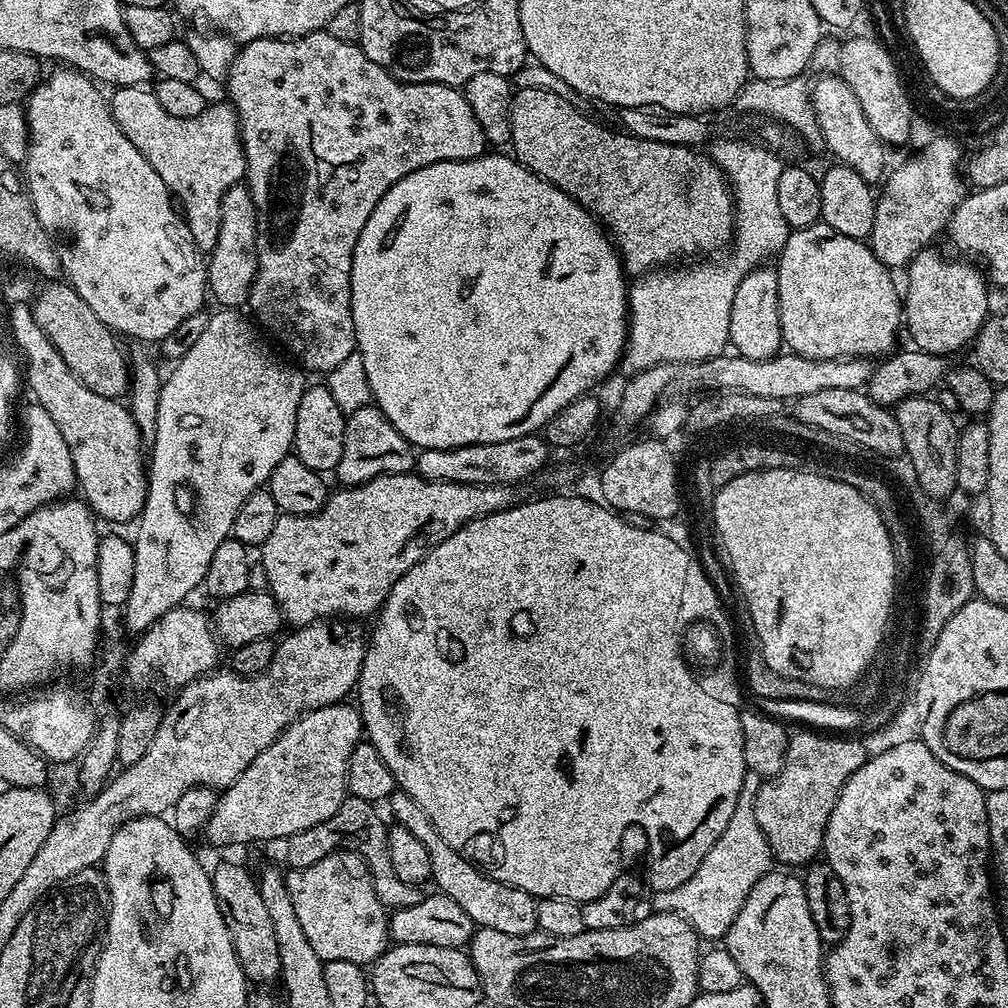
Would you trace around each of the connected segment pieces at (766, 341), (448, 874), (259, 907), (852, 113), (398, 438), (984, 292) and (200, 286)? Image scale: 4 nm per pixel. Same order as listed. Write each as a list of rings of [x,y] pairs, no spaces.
[[[761,266],[750,270],[750,274],[746,274],[742,282],[738,282],[738,290],[734,290],[734,302],[730,306],[730,326],[726,333],[727,343],[736,347],[733,349],[737,356],[765,360],[781,351],[783,339],[776,269]]]
[[[395,791],[386,801],[386,807],[392,811],[392,820],[395,823],[406,826],[414,835],[422,841],[422,846],[430,850],[430,866],[432,867],[433,885],[437,884],[439,891],[449,896],[466,914],[470,914],[473,925],[490,930],[498,930],[501,934],[514,934],[525,936],[537,931],[536,927],[536,901],[537,897],[526,894],[526,890],[518,890],[509,884],[498,882],[481,872],[475,864],[471,864],[465,856],[460,856],[458,850],[446,846],[446,838],[434,830],[434,822],[426,818],[426,810],[410,798],[410,794]]]
[[[220,864],[216,869],[211,869],[210,875],[218,910],[230,930],[234,954],[238,954],[245,978],[256,986],[275,985],[280,978],[278,941],[274,938],[270,910],[266,910],[266,902],[262,902],[260,887],[256,885],[256,876],[248,873],[240,864]]]
[[[824,74],[819,78],[821,80],[817,84],[811,85],[812,109],[824,139],[823,147],[829,148],[839,163],[862,174],[864,180],[883,181],[886,175],[886,167],[884,168],[886,146],[880,141],[878,134],[870,130],[870,122],[866,122],[866,114],[862,114],[862,106],[858,102],[858,97],[854,95],[854,90],[850,90],[844,77],[839,74]]]
[[[369,406],[362,410],[347,413],[344,421],[344,441],[342,442],[342,458],[334,470],[344,486],[365,484],[386,474],[402,474],[411,472],[416,467],[417,449],[382,414],[382,410]]]
[[[932,246],[921,249],[906,265],[908,292],[906,288],[902,296],[902,320],[919,351],[948,358],[951,352],[967,344],[969,347],[988,319],[990,284],[979,267],[976,269],[964,260],[951,260],[934,249]]]
[[[67,66],[57,68],[59,68],[57,72],[52,72],[49,76],[47,73],[41,79],[40,83],[33,88],[31,96],[26,100],[28,156],[22,165],[22,175],[28,186],[28,196],[32,199],[32,205],[38,214],[38,222],[42,222],[42,226],[49,234],[61,232],[62,235],[72,239],[68,248],[61,247],[59,249],[60,267],[67,283],[71,284],[73,290],[84,299],[86,306],[90,306],[90,310],[94,310],[94,314],[98,314],[98,318],[102,318],[104,325],[121,337],[133,336],[136,342],[144,342],[140,340],[158,342],[162,338],[166,338],[166,334],[170,334],[170,330],[182,326],[182,322],[186,322],[194,313],[205,307],[204,296],[206,300],[209,295],[208,265],[200,249],[192,243],[190,230],[178,215],[177,205],[174,203],[172,193],[168,191],[166,182],[162,182],[162,178],[158,178],[154,166],[150,166],[150,162],[146,162],[146,158],[142,158],[142,154],[138,154],[134,142],[130,142],[130,138],[126,138],[126,134],[122,134],[118,122],[114,122],[112,117],[109,101],[99,92],[101,89],[98,87],[97,81],[76,71],[75,68]]]

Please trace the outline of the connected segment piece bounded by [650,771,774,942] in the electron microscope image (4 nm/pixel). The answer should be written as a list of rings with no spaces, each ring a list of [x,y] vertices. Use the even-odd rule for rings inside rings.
[[[749,771],[745,773],[734,818],[730,818],[718,842],[710,846],[710,854],[702,858],[700,871],[694,873],[684,886],[656,892],[653,900],[651,897],[650,904],[655,911],[672,912],[675,916],[681,916],[705,941],[716,942],[726,935],[730,930],[730,922],[738,918],[738,910],[742,910],[742,902],[746,902],[754,882],[773,871],[773,850],[758,826],[758,818],[754,818],[754,798],[761,783],[762,778],[758,774]]]

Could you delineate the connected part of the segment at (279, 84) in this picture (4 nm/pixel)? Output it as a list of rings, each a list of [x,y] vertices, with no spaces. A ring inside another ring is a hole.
[[[326,30],[295,38],[274,40],[262,38],[247,41],[235,53],[233,62],[229,66],[226,84],[228,84],[227,103],[235,108],[236,121],[240,123],[240,141],[246,158],[244,171],[246,187],[256,207],[258,266],[248,295],[247,307],[252,308],[251,315],[255,323],[277,345],[280,343],[286,351],[293,352],[301,360],[299,363],[309,373],[312,371],[327,374],[330,370],[334,370],[334,366],[338,366],[338,362],[350,358],[350,354],[357,351],[356,331],[352,317],[354,246],[358,246],[358,234],[362,234],[362,226],[366,226],[370,214],[374,214],[374,206],[378,206],[382,194],[386,194],[386,190],[390,190],[394,182],[406,178],[406,174],[414,174],[414,170],[422,170],[422,166],[434,166],[434,162],[469,160],[485,155],[489,147],[488,139],[482,134],[482,126],[478,126],[478,118],[474,118],[474,110],[470,110],[464,93],[459,87],[451,84],[404,84],[391,76],[382,66],[378,66],[378,62],[370,62],[370,58],[366,58],[366,54],[360,49],[359,43],[338,42],[338,38],[334,38]]]

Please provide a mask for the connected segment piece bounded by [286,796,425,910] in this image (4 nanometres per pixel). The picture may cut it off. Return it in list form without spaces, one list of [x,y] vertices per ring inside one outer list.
[[[348,796],[342,802],[342,806],[334,814],[334,818],[326,818],[318,826],[310,826],[310,830],[302,830],[298,834],[288,837],[288,868],[295,870],[314,866],[322,858],[326,858],[334,851],[347,846],[361,854],[366,854],[368,869],[372,879],[378,885],[380,900],[384,903],[385,909],[395,910],[414,906],[414,902],[422,902],[425,893],[415,884],[402,882],[398,874],[394,874],[394,866],[390,866],[390,850],[388,849],[389,825],[384,824],[382,817],[376,813],[377,805],[370,800],[360,800],[356,796]]]

